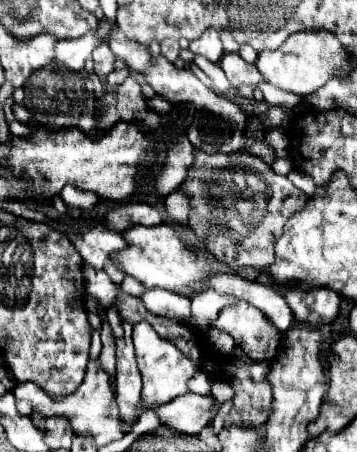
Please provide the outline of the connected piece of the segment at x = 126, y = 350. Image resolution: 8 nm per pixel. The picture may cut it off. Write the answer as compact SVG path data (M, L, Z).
M121 319L123 327L123 339L115 339L117 347L117 401L119 401L119 411L123 421L129 425L135 419L135 403L139 401L141 393L141 375L135 363L133 355L133 343L131 343L131 329L133 325L125 319Z

